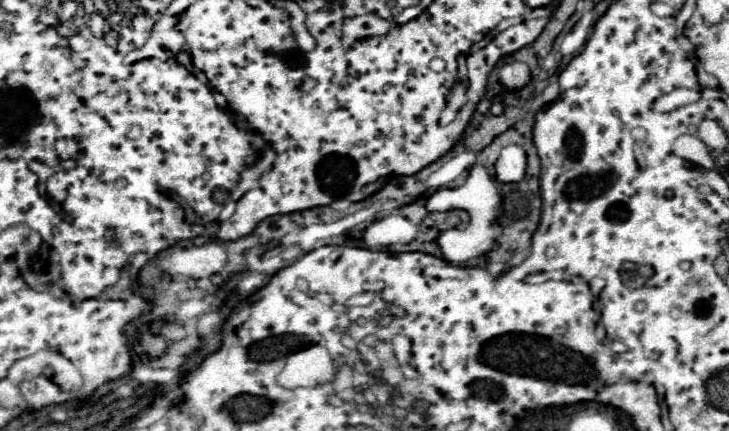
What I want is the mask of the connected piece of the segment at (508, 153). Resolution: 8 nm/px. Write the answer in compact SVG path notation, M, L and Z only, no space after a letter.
M519 145L503 147L495 163L495 179L499 183L517 183L523 179L527 167L527 155Z

